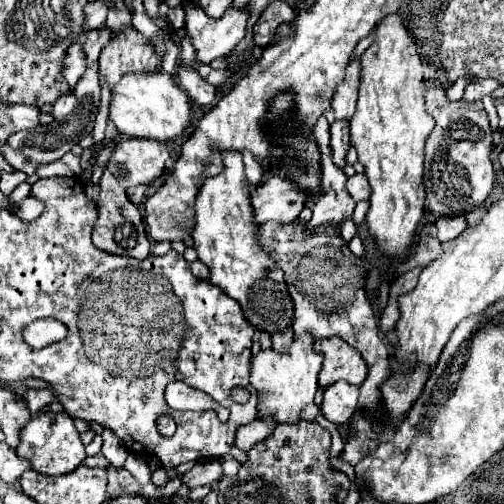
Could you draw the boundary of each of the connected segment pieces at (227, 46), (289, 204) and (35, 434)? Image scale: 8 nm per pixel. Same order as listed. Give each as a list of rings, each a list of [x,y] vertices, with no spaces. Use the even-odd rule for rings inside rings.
[[[184,1],[184,9],[186,33],[192,37],[202,63],[228,57],[228,53],[234,51],[236,45],[246,37],[250,7],[230,7],[218,21],[214,21],[214,17],[206,17],[206,13],[202,13],[202,9],[198,9],[198,5],[192,1]]]
[[[270,177],[252,191],[252,207],[258,223],[270,219],[292,223],[308,201],[308,193],[288,177]]]
[[[42,413],[34,417],[26,427],[20,429],[20,443],[16,453],[32,463],[32,469],[44,475],[64,475],[76,469],[86,459],[84,443],[80,441],[80,433],[74,427],[74,421],[66,413]],[[56,419],[56,425],[52,423]]]

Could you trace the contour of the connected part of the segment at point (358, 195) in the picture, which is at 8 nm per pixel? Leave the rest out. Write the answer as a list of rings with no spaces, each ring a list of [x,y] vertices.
[[[356,173],[356,175],[348,177],[346,187],[348,187],[348,193],[352,195],[354,201],[362,201],[362,199],[366,201],[370,197],[370,185],[368,185],[364,173]]]

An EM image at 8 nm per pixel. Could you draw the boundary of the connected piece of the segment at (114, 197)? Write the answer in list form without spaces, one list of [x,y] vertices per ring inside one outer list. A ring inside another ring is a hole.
[[[104,169],[100,179],[100,199],[98,199],[98,221],[92,231],[92,241],[98,249],[108,251],[112,255],[128,255],[134,259],[146,259],[150,255],[150,243],[146,237],[146,229],[142,223],[142,215],[138,207],[128,199],[126,189],[118,185],[116,177]]]

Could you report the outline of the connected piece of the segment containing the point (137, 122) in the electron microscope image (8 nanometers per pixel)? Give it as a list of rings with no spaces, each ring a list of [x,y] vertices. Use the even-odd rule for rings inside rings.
[[[154,71],[154,73],[128,73],[114,87],[110,101],[110,119],[116,129],[128,137],[138,139],[156,139],[168,141],[184,133],[192,117],[192,103],[186,91],[174,83],[172,75]]]

